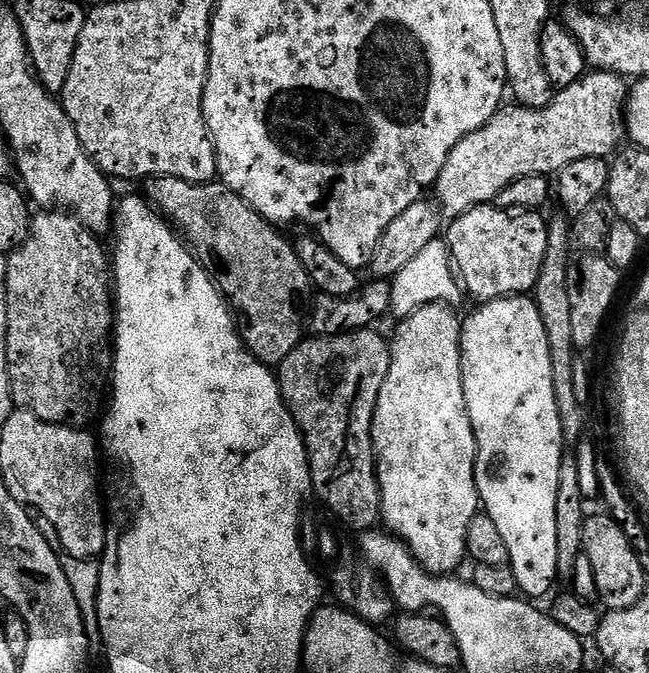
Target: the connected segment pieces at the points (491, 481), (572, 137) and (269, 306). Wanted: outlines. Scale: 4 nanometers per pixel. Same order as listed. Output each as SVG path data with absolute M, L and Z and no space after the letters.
M527 295L490 300L462 324L460 336L464 358L464 393L472 429L476 435L476 489L483 511L494 518L506 542L508 564L514 570L516 587L525 597L544 596L560 572L556 503L560 471L566 455L566 437L554 388L550 342L535 299Z
M592 70L569 88L559 89L556 97L544 108L511 106L497 112L486 127L469 134L450 154L434 185L435 199L441 209L455 218L471 208L492 204L496 196L510 186L510 182L523 176L551 177L559 174L568 163L578 162L579 159L611 157L621 147L620 139L626 136L626 105L630 100L630 88L624 84L627 84L625 77L614 72Z
M157 176L148 186L147 195L155 207L179 228L191 247L215 273L216 287L224 293L242 321L245 344L263 364L278 366L306 336L306 313L313 295L312 280L308 277L309 265L292 249L291 242L280 233L283 231L277 230L271 220L259 216L243 198L224 187L223 183L191 184L188 180Z

